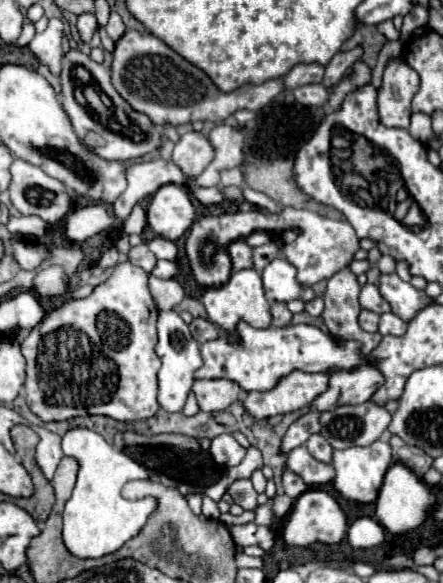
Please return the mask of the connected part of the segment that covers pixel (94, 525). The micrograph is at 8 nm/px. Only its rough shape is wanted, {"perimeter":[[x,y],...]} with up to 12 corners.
{"perimeter":[[90,429],[62,437],[80,463],[64,545],[104,557],[138,535],[156,501],[126,501],[150,473]]}

